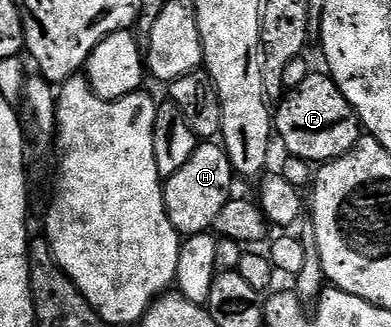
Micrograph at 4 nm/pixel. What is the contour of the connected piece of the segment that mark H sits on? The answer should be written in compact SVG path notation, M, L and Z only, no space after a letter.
M215 140L200 141L193 156L189 156L189 160L177 168L177 172L166 175L163 182L163 203L169 220L180 235L205 234L214 227L221 208L225 208L227 201L233 197L231 181L236 181L236 178L226 150Z

